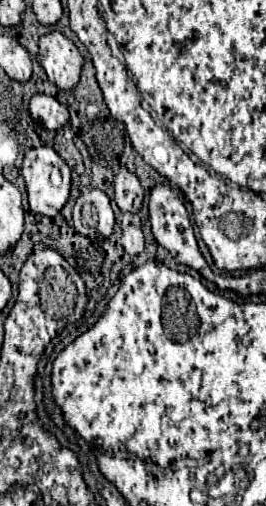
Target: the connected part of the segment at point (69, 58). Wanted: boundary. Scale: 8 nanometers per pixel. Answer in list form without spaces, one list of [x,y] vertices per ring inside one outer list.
[[[53,30],[39,38],[39,60],[57,88],[71,90],[79,82],[83,56],[63,32]]]

